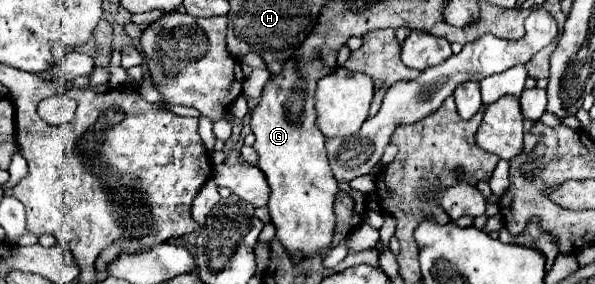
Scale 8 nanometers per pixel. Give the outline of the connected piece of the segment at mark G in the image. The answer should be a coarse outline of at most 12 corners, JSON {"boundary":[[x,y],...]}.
{"boundary":[[319,58],[283,64],[251,114],[275,238],[335,234],[339,184],[315,128]]}

